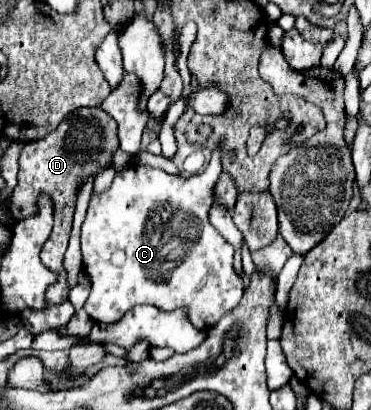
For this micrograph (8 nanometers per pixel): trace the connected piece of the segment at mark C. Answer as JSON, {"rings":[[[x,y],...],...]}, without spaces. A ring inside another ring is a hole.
{"rings":[[[213,151],[207,169],[199,175],[177,177],[149,165],[129,165],[115,175],[105,193],[91,195],[87,217],[81,227],[83,267],[91,279],[91,293],[83,309],[91,319],[113,323],[133,305],[149,303],[165,311],[187,307],[189,321],[193,321],[197,329],[207,331],[241,303],[243,281],[233,271],[233,247],[209,223],[209,209],[219,175],[221,155],[219,151]]]}

